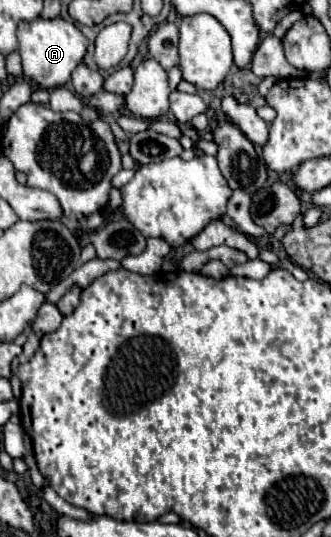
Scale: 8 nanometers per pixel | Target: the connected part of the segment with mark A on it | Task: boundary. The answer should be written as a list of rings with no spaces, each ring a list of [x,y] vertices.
[[[35,19],[35,21],[21,21],[17,27],[19,39],[19,53],[23,59],[23,75],[27,79],[37,81],[45,89],[61,87],[71,79],[71,71],[83,61],[87,51],[87,37],[69,21],[57,19]]]

